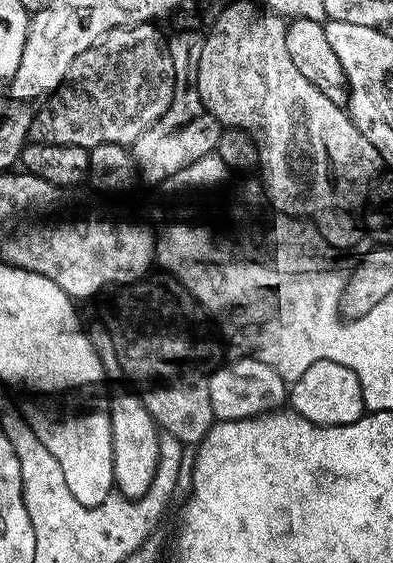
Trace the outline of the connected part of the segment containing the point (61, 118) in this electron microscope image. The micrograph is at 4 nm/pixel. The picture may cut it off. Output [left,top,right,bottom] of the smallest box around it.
[30,23,174,148]

